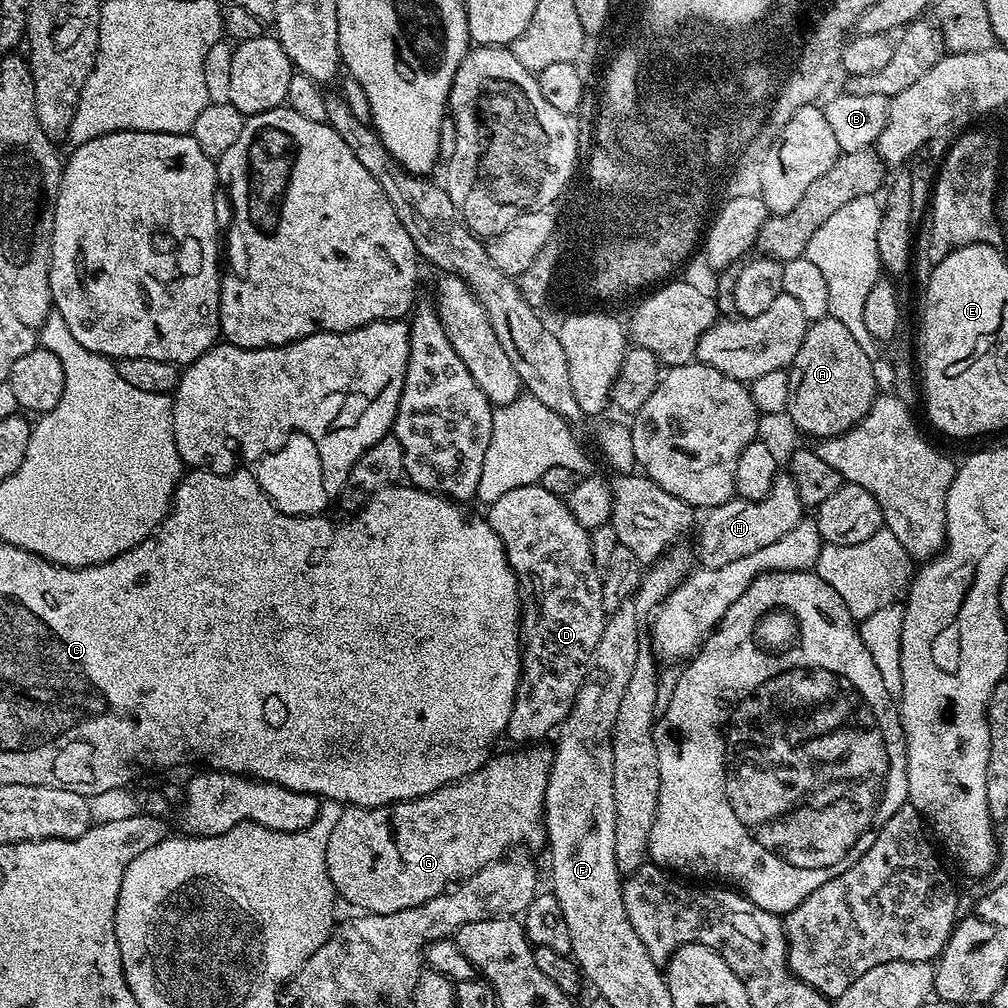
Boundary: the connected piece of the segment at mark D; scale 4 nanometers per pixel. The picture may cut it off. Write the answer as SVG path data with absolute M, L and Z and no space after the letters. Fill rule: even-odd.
M540 483L518 486L517 489L509 490L503 494L497 501L489 503L486 510L486 519L488 525L494 530L494 534L498 534L498 538L502 542L502 546L506 550L506 558L508 565L512 567L512 572L516 576L516 581L520 587L520 611L522 613L522 635L520 638L520 647L522 655L520 658L520 681L516 687L516 697L514 698L514 710L510 710L510 722L508 723L507 739L517 740L515 743L520 746L528 746L533 742L540 742L543 736L548 736L557 731L564 719L570 714L572 703L576 701L578 690L582 686L582 682L588 673L588 667L592 665L592 655L598 646L598 638L602 638L602 630L604 629L604 621L606 613L602 606L602 579L601 569L596 567L594 558L592 557L592 547L590 546L589 529L583 528L578 522L578 518L574 518L574 514L568 509L567 503L561 497L550 494L550 490L546 490Z

